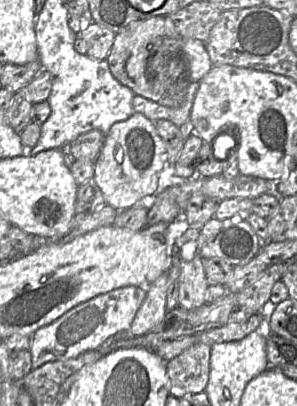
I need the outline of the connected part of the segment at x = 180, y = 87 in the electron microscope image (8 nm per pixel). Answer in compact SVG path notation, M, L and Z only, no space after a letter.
M154 16L130 23L116 33L106 58L112 75L135 95L162 106L179 107L192 83L183 54L183 37L176 31L169 16Z

